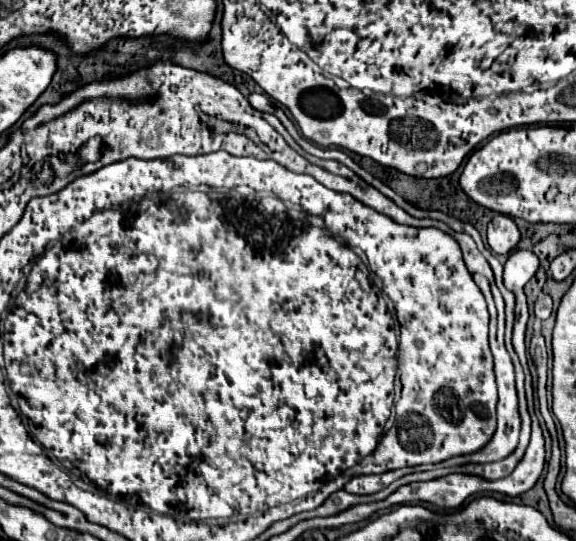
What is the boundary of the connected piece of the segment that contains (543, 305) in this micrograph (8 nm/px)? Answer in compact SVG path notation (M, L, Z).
M538 297L536 305L534 305L536 319L544 321L544 319L550 317L550 313L552 313L552 297Z

